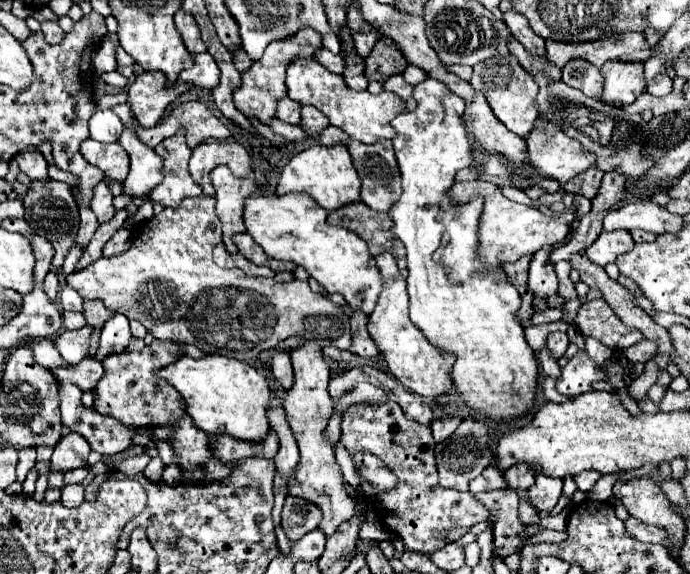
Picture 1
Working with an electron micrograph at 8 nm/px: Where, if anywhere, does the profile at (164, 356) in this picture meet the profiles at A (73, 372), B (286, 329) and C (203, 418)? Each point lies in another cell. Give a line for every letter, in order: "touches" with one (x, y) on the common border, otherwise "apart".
A: touches (102, 376)
B: touches (167, 340)
C: touches (174, 386)

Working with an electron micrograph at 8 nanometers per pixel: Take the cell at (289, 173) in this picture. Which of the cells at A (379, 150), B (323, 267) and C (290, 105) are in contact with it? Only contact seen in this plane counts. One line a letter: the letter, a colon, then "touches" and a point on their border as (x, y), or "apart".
A: touches (355, 170)
B: touches (303, 193)
C: apart

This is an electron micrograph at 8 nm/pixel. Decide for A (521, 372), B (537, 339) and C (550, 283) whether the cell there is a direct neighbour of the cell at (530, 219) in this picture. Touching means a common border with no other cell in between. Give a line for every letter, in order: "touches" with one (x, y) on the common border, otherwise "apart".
A: touches (479, 221)
B: apart
C: touches (541, 249)

